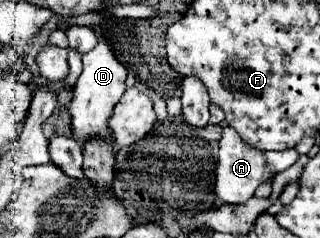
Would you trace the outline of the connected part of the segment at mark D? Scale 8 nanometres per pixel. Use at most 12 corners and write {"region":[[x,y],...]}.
{"region":[[107,36],[83,54],[69,112],[73,134],[113,138],[109,116],[127,68]]}

